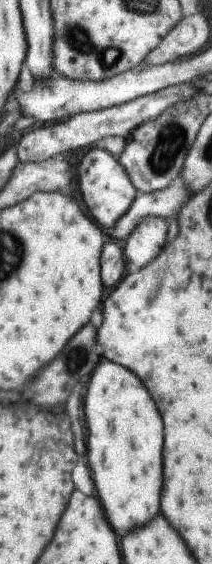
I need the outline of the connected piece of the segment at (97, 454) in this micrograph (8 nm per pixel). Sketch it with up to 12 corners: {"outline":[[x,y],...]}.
{"outline":[[102,360],[86,454],[108,524],[158,512],[162,422],[142,382]]}

